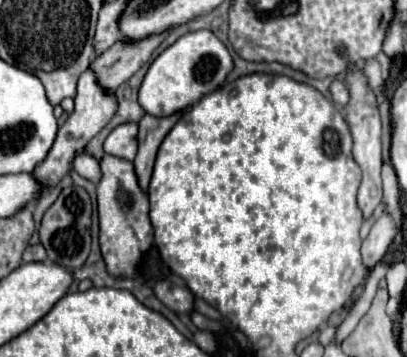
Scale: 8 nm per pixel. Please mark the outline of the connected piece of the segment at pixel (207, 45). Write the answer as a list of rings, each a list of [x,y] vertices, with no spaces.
[[[211,30],[187,32],[151,62],[139,88],[139,104],[147,114],[171,116],[223,86],[231,68],[233,60],[227,48]]]

